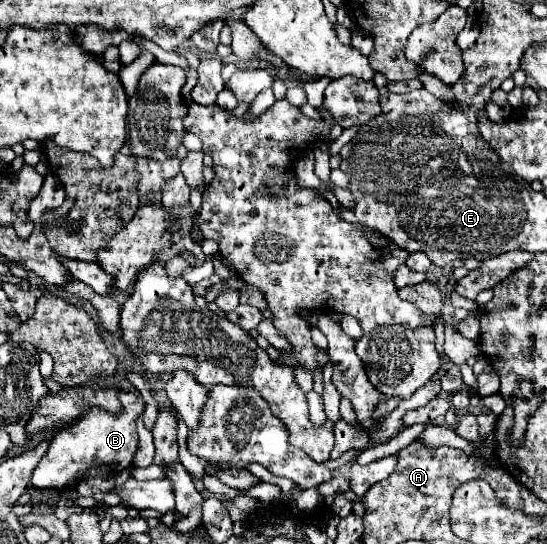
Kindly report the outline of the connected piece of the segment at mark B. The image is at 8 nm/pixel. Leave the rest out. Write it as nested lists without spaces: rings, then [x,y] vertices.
[[[120,392],[120,404],[124,410],[112,418],[112,414],[104,414],[104,410],[88,410],[76,426],[68,426],[68,430],[58,430],[52,436],[48,454],[40,460],[40,466],[32,472],[32,486],[42,488],[64,488],[68,484],[80,484],[94,476],[112,478],[118,472],[132,466],[136,448],[138,448],[138,432],[136,418],[144,412],[142,398],[132,392]]]

